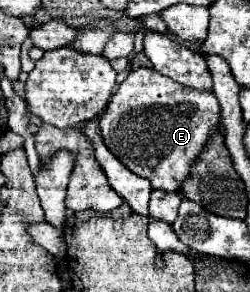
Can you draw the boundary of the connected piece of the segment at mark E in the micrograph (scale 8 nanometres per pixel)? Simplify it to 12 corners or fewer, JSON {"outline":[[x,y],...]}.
{"outline":[[156,69],[130,71],[100,131],[154,189],[180,191],[220,105]]}

